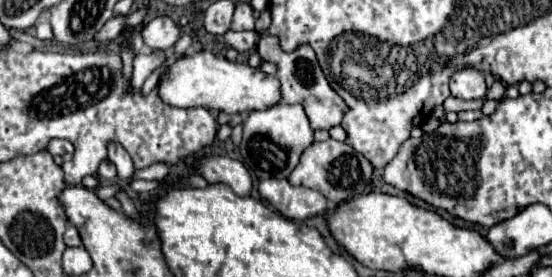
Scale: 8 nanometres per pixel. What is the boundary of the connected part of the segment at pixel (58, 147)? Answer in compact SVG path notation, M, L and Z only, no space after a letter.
M52 139L48 143L48 151L52 155L66 155L66 153L74 153L74 145L70 141L64 141L64 139Z

